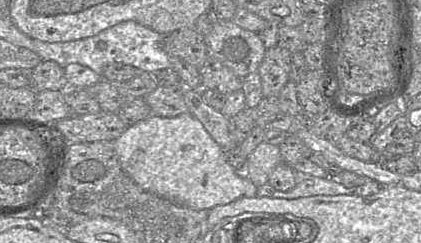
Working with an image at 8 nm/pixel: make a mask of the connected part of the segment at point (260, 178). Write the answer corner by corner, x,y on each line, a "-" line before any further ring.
263,141
246,159
245,178
260,187
268,183
270,174
282,162
279,146

